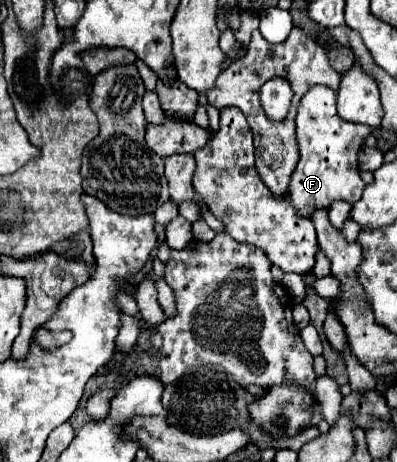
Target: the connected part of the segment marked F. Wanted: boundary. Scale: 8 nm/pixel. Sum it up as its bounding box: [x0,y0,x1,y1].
[288,85,372,215]

